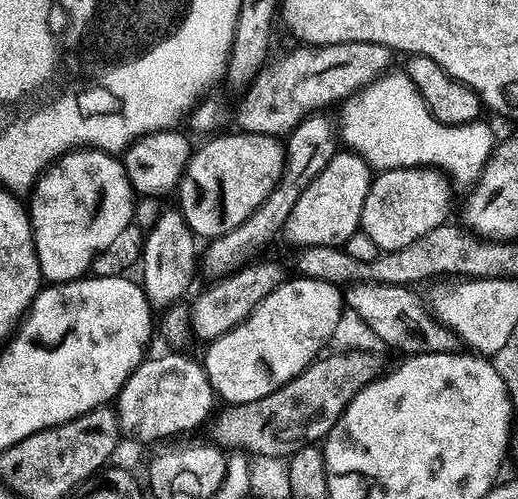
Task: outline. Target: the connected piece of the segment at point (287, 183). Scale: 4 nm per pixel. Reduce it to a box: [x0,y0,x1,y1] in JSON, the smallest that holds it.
[203,115,339,279]

